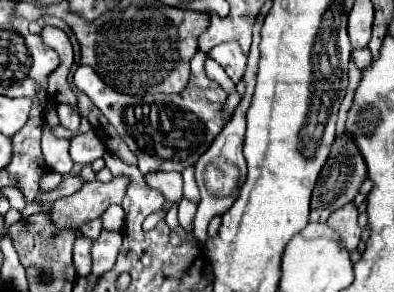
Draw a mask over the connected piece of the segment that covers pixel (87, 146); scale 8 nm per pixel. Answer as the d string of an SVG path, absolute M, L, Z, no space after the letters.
M87 131L87 133L75 135L71 139L71 157L75 163L89 165L103 155L105 155L105 145L95 135L95 131Z

